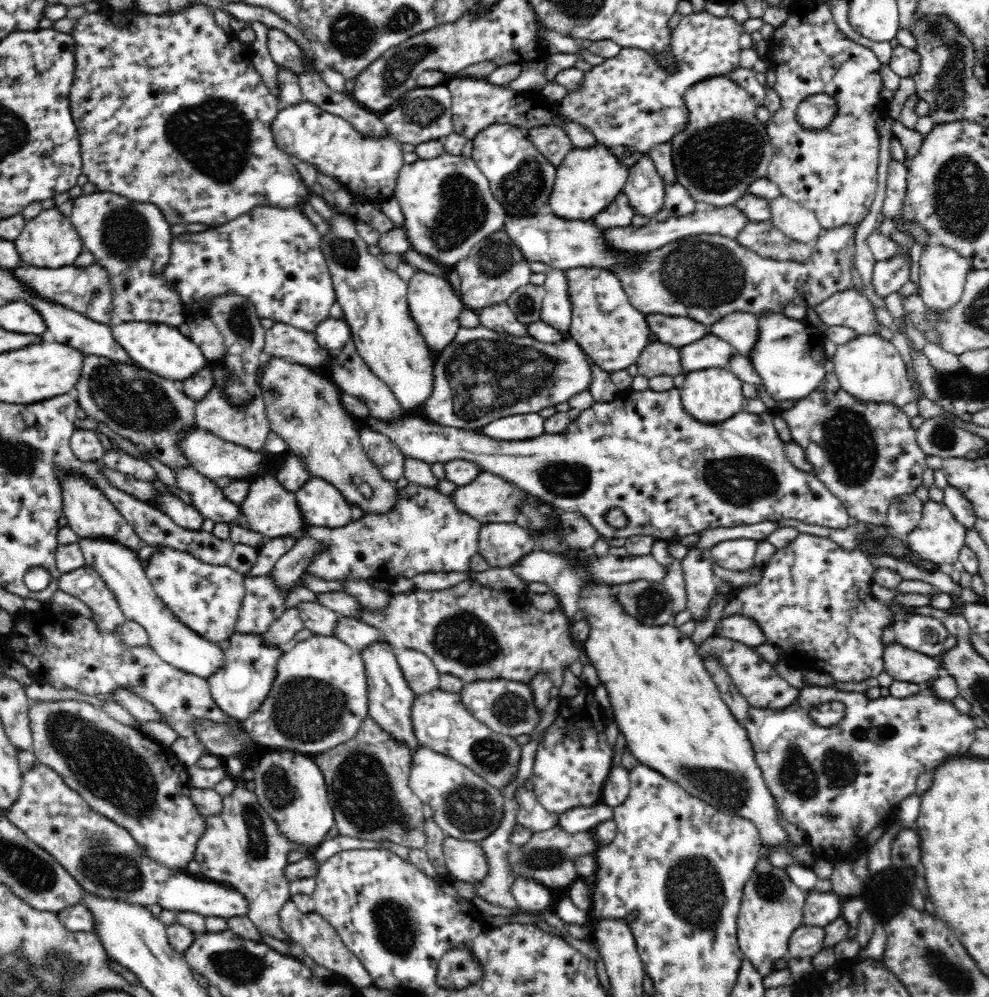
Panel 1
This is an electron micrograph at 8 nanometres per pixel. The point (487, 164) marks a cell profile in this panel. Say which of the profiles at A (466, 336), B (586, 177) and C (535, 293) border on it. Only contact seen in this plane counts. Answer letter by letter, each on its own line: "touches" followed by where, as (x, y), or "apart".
A: apart
B: touches (551, 188)
C: apart

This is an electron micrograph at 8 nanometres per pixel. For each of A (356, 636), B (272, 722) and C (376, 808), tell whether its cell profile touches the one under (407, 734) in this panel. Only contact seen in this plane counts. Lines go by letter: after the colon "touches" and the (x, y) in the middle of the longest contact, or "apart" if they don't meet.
A: touches (373, 643)
B: touches (366, 682)
C: touches (390, 735)

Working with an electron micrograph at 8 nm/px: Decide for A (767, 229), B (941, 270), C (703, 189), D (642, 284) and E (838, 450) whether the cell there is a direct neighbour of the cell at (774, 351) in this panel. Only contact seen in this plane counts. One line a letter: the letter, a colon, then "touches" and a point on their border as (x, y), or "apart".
A: apart
B: apart
C: apart
D: touches (771, 312)
E: touches (815, 389)

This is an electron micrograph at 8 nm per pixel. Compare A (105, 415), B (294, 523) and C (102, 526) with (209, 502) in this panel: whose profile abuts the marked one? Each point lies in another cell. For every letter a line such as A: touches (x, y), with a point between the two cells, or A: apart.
A: touches (182, 467)
B: touches (240, 512)
C: apart

